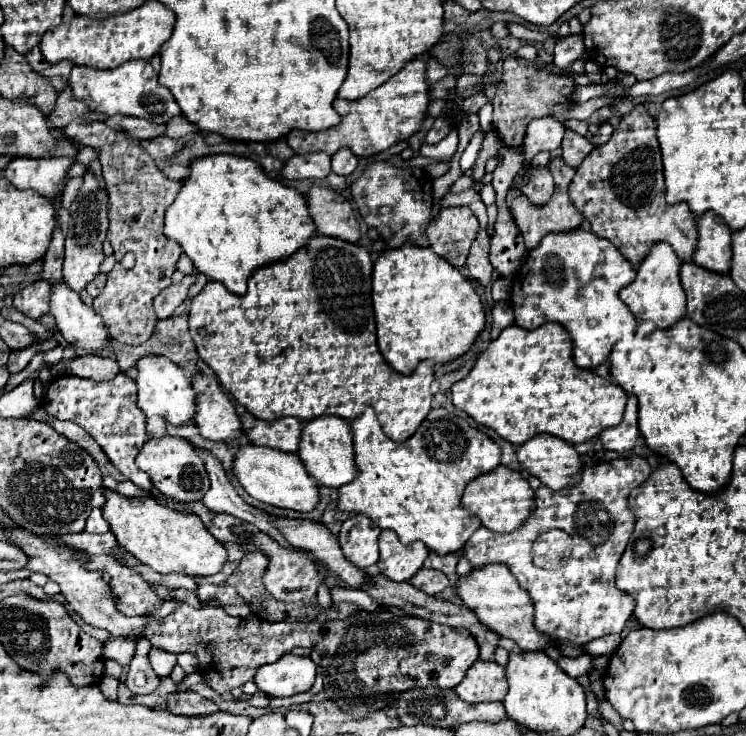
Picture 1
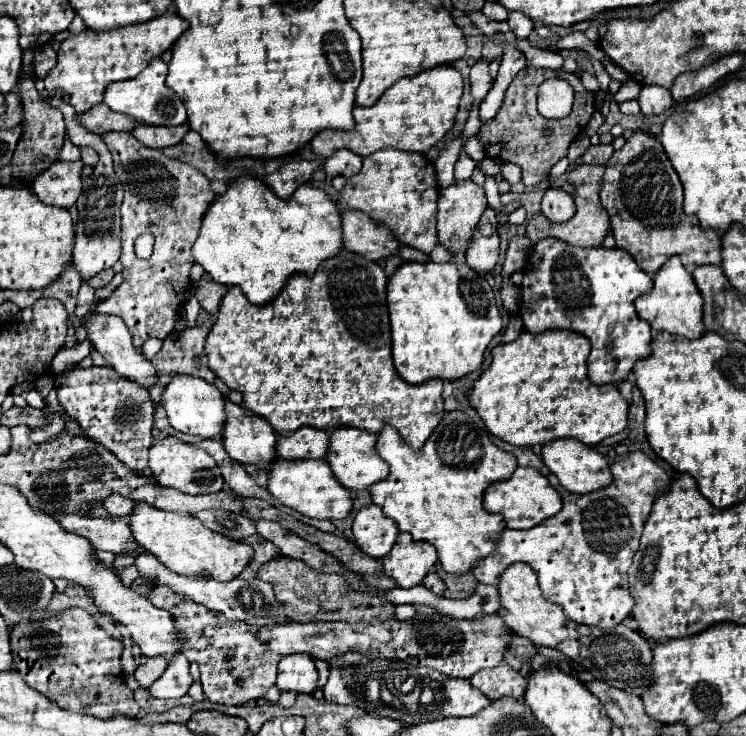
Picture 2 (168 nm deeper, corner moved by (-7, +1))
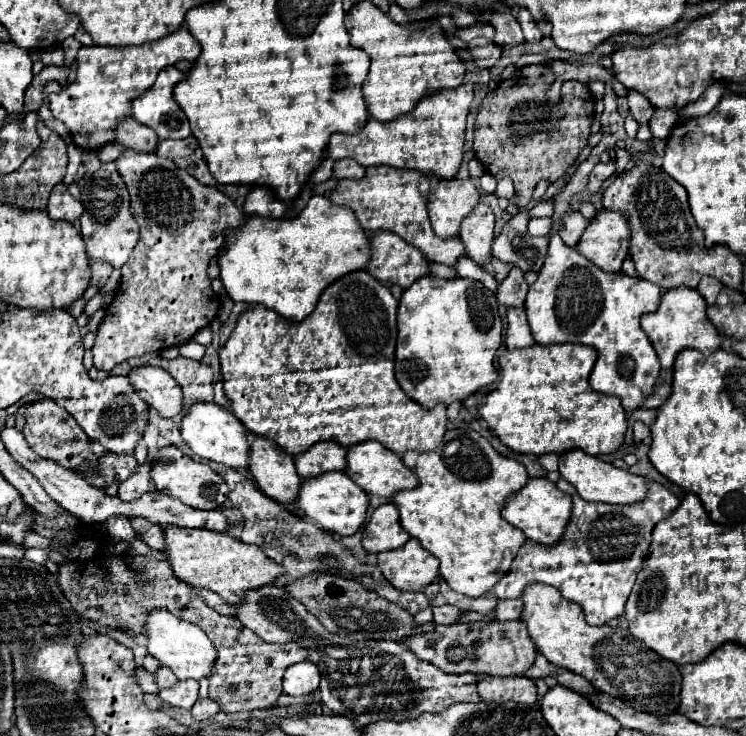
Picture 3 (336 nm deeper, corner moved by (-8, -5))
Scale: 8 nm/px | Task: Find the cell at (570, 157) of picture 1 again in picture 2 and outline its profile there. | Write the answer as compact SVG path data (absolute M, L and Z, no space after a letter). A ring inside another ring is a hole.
M591 145L583 155L581 155L581 163L593 163L593 165L605 165L609 161L613 153L611 145Z

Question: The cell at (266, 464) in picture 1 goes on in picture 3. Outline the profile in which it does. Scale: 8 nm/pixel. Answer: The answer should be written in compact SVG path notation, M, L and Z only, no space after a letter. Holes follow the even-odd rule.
M336 471L336 473L324 473L316 479L306 479L300 487L300 495L296 503L298 503L298 509L306 517L320 523L324 529L338 533L338 535L354 535L366 521L370 497L346 473Z

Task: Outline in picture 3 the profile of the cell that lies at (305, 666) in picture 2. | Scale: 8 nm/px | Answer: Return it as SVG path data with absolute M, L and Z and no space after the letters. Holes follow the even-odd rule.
M310 661L296 663L288 667L288 671L284 673L284 693L292 697L300 697L316 691L318 683L320 683L320 671Z

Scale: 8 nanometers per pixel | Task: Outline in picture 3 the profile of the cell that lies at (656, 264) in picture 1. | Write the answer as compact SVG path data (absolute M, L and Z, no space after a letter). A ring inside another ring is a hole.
M676 287L676 289L668 291L662 297L662 303L660 303L656 313L648 313L648 315L642 317L642 329L648 335L652 347L656 349L660 365L662 365L662 373L658 377L656 391L654 391L654 395L650 395L650 401L646 399L646 403L644 403L646 409L658 409L670 397L672 367L674 367L674 359L676 359L676 355L680 351L698 349L704 357L708 357L710 353L714 353L714 351L718 351L722 347L720 333L716 331L716 327L712 327L712 323L706 317L704 299L700 299L700 293L696 289L688 291L688 287Z

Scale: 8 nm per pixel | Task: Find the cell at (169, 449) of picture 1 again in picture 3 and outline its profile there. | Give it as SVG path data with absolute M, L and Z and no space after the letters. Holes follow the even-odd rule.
M162 447L152 459L152 479L156 489L166 491L168 495L180 499L182 503L196 507L196 509L218 509L228 501L228 485L214 473L206 463L192 461L184 451L178 447Z

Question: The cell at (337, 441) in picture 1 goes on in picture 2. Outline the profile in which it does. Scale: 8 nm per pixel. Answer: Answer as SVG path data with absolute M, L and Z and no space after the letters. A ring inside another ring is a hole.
M353 427L333 429L329 437L329 451L325 455L325 461L329 463L337 481L349 491L367 489L375 481L381 481L383 477L387 477L387 463L381 461L379 455L375 453L375 433L369 433L363 429L353 429Z

